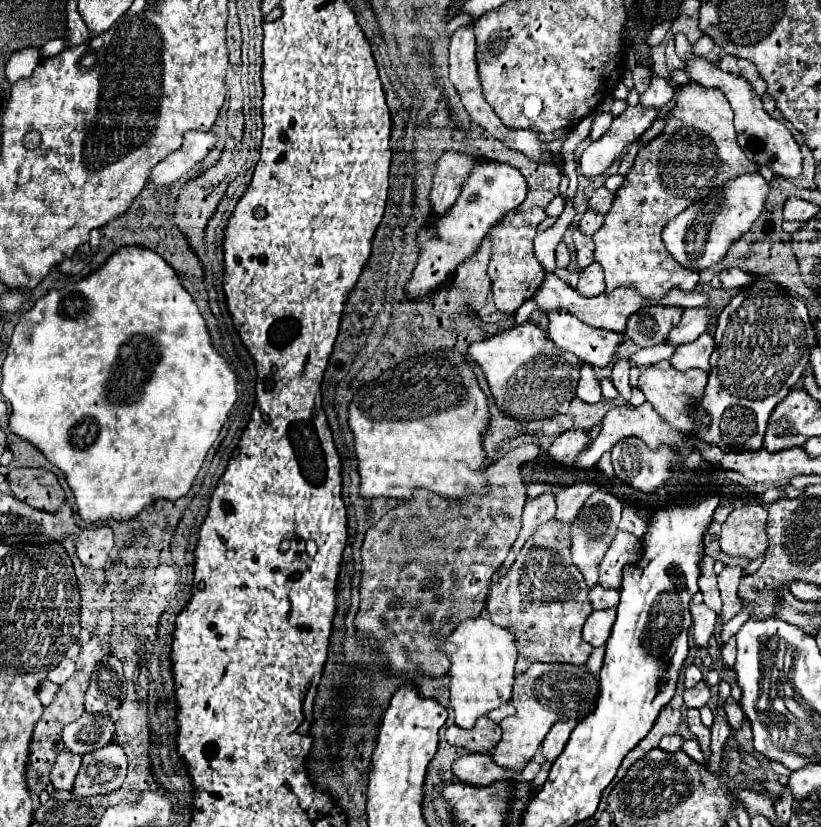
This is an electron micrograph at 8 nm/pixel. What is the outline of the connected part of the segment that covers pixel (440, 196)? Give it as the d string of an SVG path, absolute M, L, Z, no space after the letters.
M449 150L441 156L431 190L431 204L435 214L445 216L449 212L475 164L475 158L461 154L457 150Z

